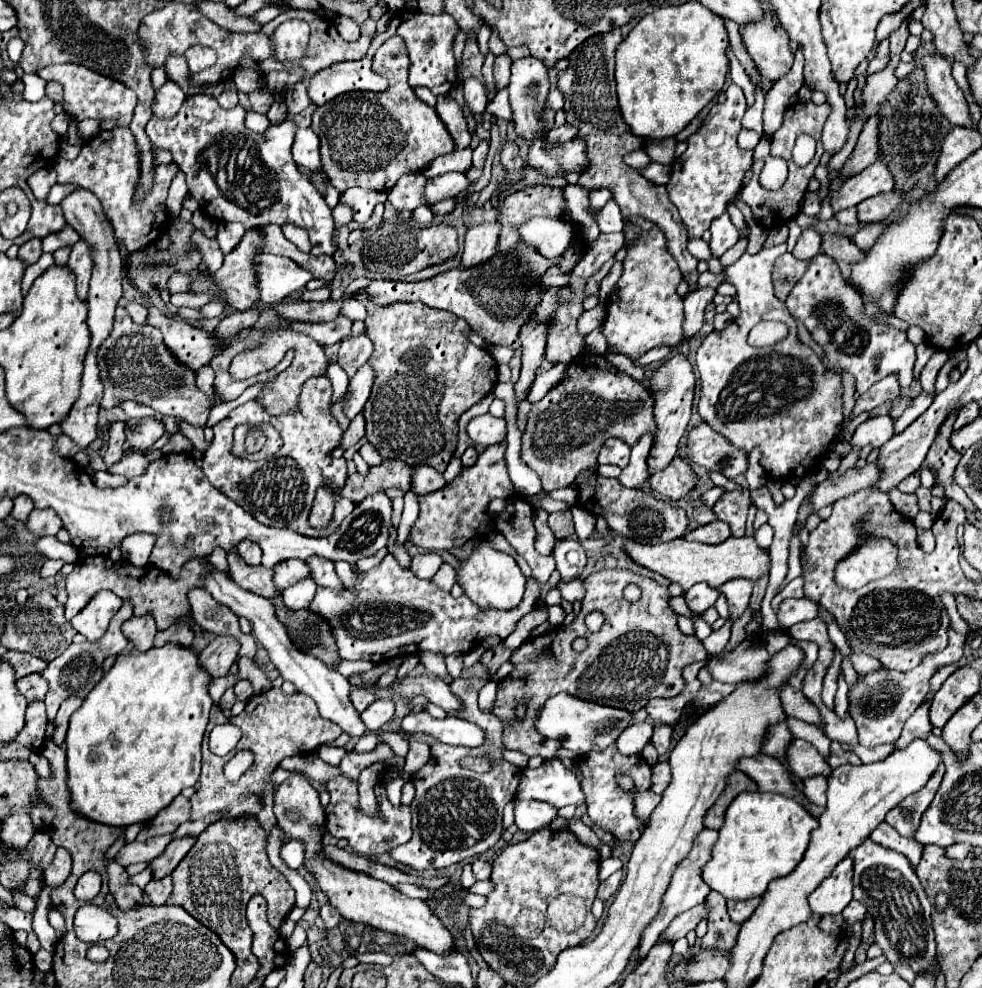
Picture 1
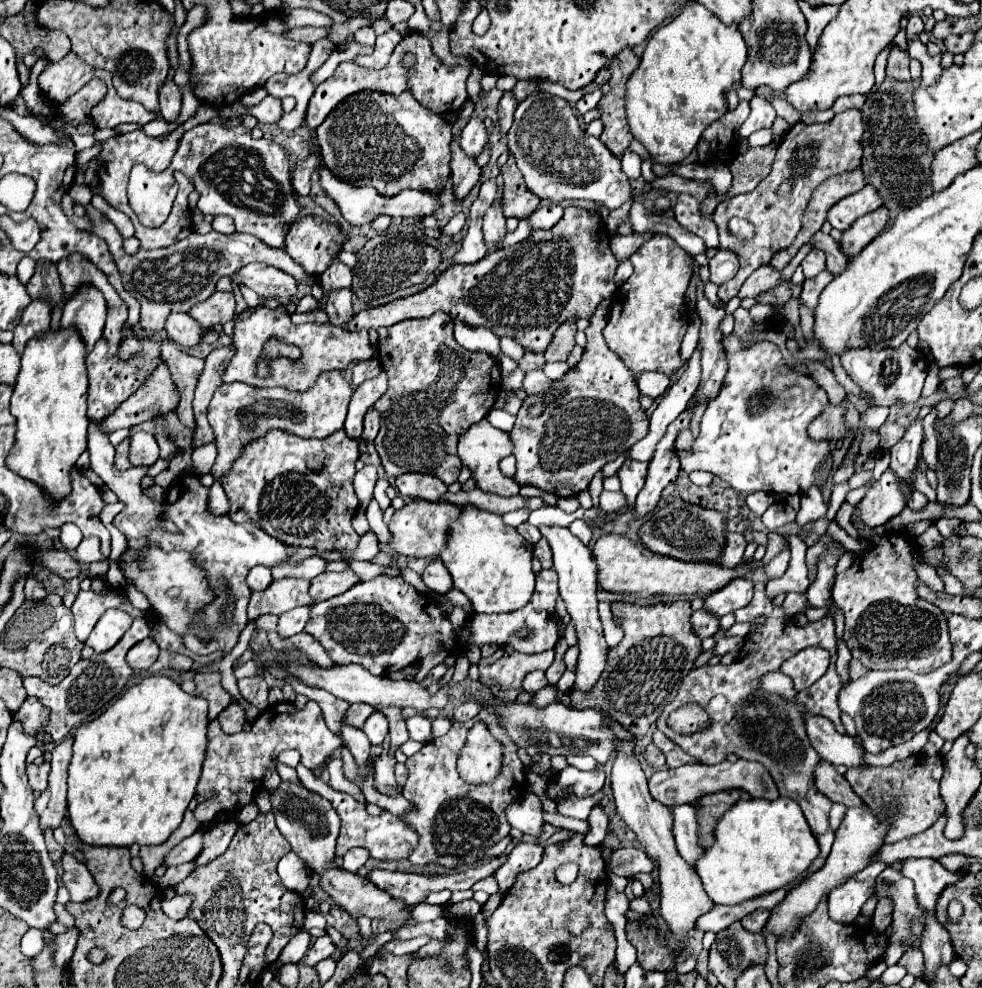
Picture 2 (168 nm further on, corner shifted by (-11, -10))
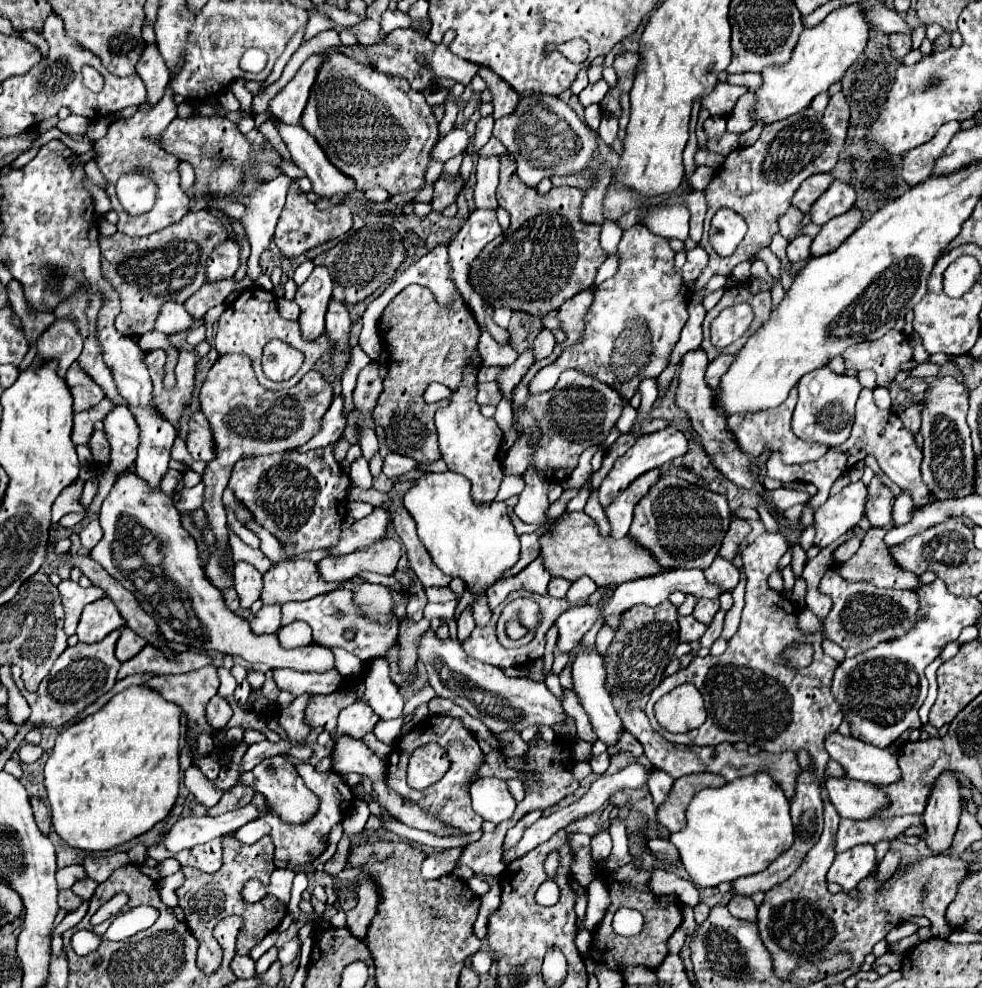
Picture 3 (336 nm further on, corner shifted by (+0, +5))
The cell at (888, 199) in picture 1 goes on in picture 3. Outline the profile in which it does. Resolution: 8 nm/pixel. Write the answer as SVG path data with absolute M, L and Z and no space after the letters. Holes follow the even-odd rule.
M853 207L847 213L843 213L841 217L835 217L831 221L827 221L821 227L819 235L813 239L811 255L819 257L819 255L825 255L829 251L835 251L861 225L861 219L863 219L861 209Z

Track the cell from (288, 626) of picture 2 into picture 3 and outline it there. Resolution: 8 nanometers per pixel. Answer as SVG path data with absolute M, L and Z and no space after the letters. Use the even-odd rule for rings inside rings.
M263 605L257 615L255 621L251 621L251 629L253 633L277 633L277 629L281 627L281 605Z

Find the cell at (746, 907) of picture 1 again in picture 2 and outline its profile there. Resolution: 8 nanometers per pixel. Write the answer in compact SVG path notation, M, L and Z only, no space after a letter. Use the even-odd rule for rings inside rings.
M756 910L756 912L748 914L748 916L744 916L740 922L742 922L744 930L748 930L748 932L762 932L768 918L770 918L770 914L772 914L770 910Z

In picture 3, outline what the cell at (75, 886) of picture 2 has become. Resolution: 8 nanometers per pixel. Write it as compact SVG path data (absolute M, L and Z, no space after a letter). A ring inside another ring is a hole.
M85 877L85 879L75 881L75 885L73 885L73 893L77 893L83 901L87 901L87 899L93 895L95 887L97 887L97 881L93 881L93 879Z

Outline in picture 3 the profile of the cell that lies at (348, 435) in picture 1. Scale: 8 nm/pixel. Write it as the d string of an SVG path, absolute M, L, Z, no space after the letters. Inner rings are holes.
M369 363L357 377L357 385L353 391L353 405L361 415L369 415L375 405L377 399L381 395L381 377L379 377L379 367L373 363Z

